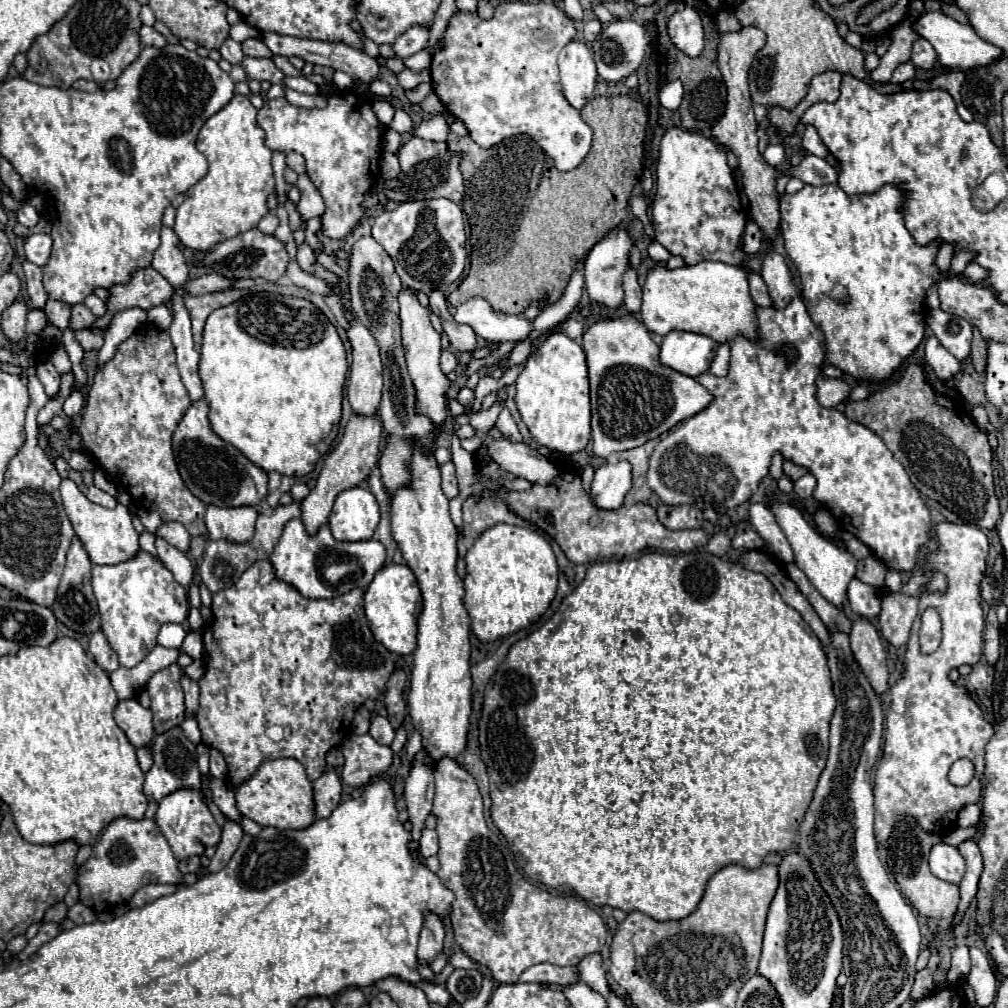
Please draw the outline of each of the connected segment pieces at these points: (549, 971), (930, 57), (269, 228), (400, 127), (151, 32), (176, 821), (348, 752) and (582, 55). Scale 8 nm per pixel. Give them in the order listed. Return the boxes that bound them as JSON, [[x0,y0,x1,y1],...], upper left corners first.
[[518,962,578,986],[912,38,936,70],[258,212,278,234],[390,110,414,134],[140,26,166,48],[156,790,222,860],[342,734,394,788],[558,40,598,110]]

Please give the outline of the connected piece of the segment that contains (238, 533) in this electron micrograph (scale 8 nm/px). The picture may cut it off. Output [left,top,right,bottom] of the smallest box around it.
[204,506,258,542]

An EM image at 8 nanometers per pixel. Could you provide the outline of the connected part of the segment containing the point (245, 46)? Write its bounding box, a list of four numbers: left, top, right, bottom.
[242,38,274,58]

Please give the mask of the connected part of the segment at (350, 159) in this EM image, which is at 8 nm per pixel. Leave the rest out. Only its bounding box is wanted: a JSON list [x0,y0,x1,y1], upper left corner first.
[258,92,386,238]

